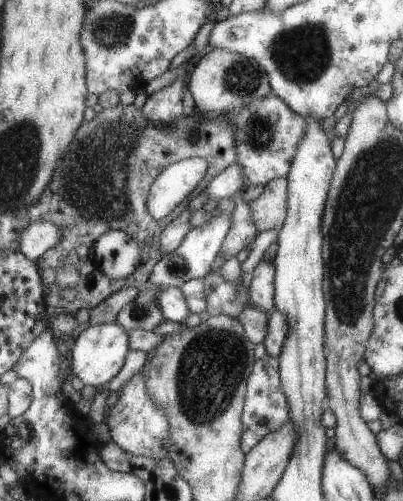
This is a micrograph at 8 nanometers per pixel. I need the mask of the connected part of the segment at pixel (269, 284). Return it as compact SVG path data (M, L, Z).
M261 258L251 275L250 304L268 313L274 308L274 264Z

